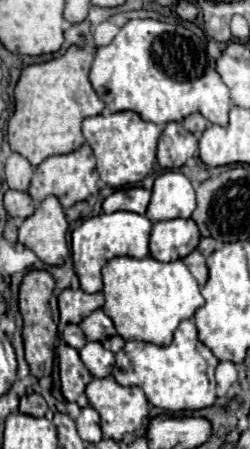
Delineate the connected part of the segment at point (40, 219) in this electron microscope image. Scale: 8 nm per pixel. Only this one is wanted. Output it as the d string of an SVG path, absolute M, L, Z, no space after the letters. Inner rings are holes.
M46 197L20 225L20 243L32 249L46 265L62 265L68 257L68 219L56 197Z

